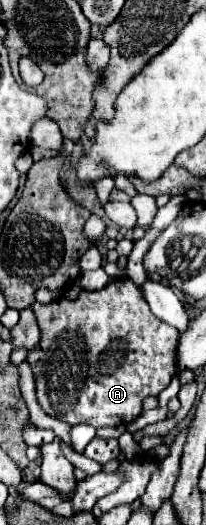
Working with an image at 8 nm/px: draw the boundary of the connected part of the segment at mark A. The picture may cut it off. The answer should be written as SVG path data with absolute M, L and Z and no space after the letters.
M115 279L111 281L107 287L99 289L99 291L81 291L79 297L75 301L67 301L67 299L57 299L57 301L51 301L47 305L41 305L41 303L35 303L33 305L33 311L35 311L35 317L37 317L37 323L41 327L41 343L29 351L27 355L27 361L33 369L33 375L35 375L35 383L37 383L37 401L41 405L41 409L51 415L51 417L57 417L59 421L65 421L69 425L77 425L77 423L87 423L87 425L93 425L93 427L117 427L117 425L129 425L131 421L135 421L139 415L141 415L141 405L143 405L143 399L149 397L149 395L159 395L175 377L175 347L177 347L177 337L179 337L179 331L167 323L163 323L161 319L157 319L147 301L143 299L141 295L141 289L129 279Z

